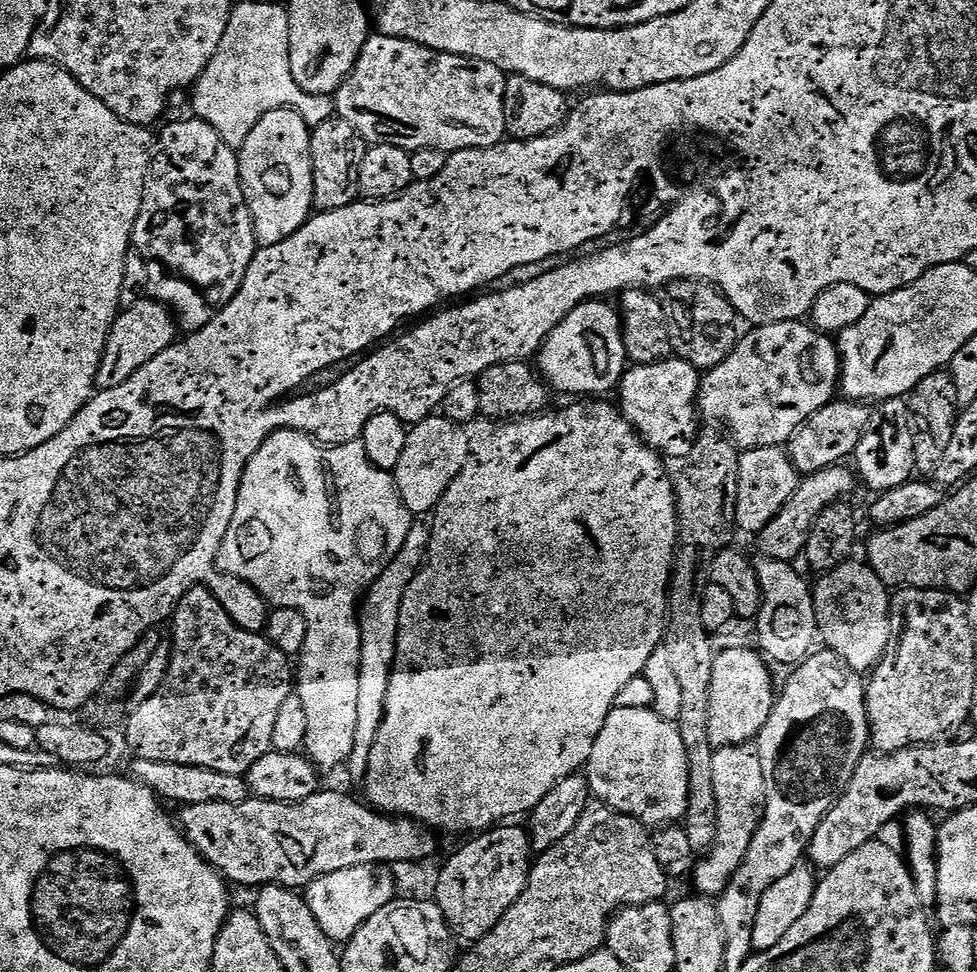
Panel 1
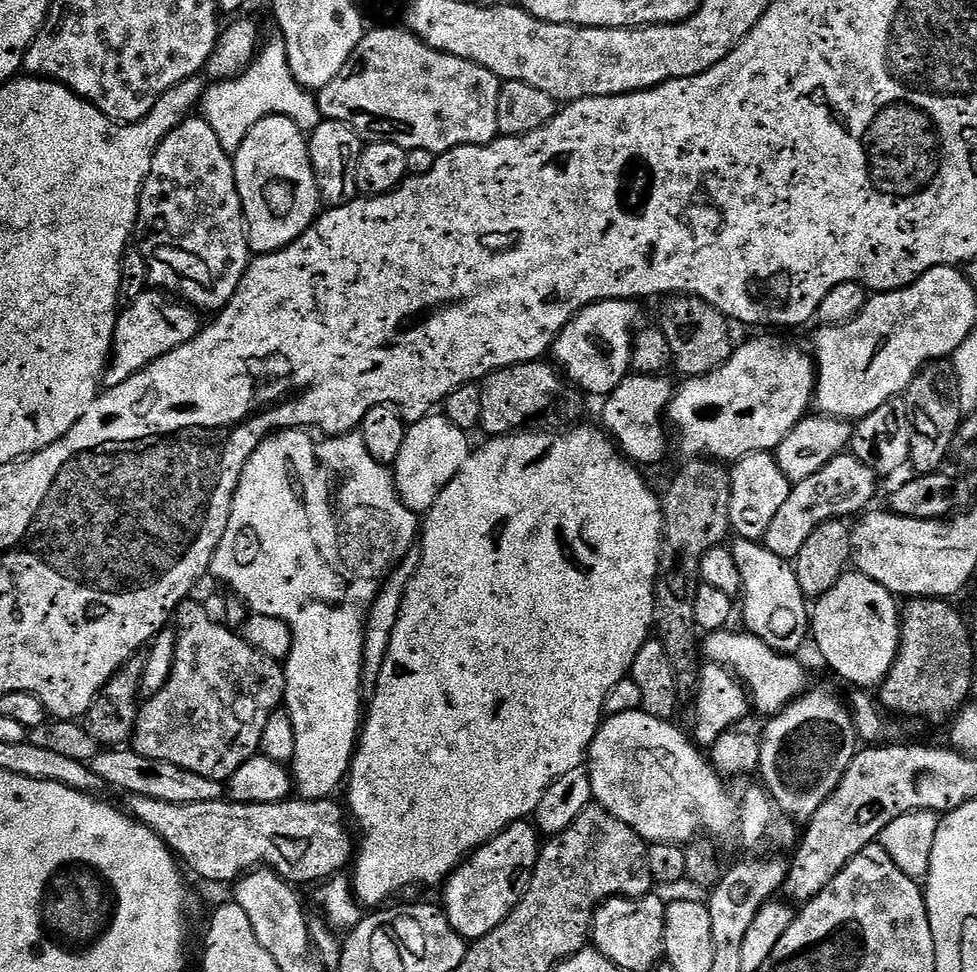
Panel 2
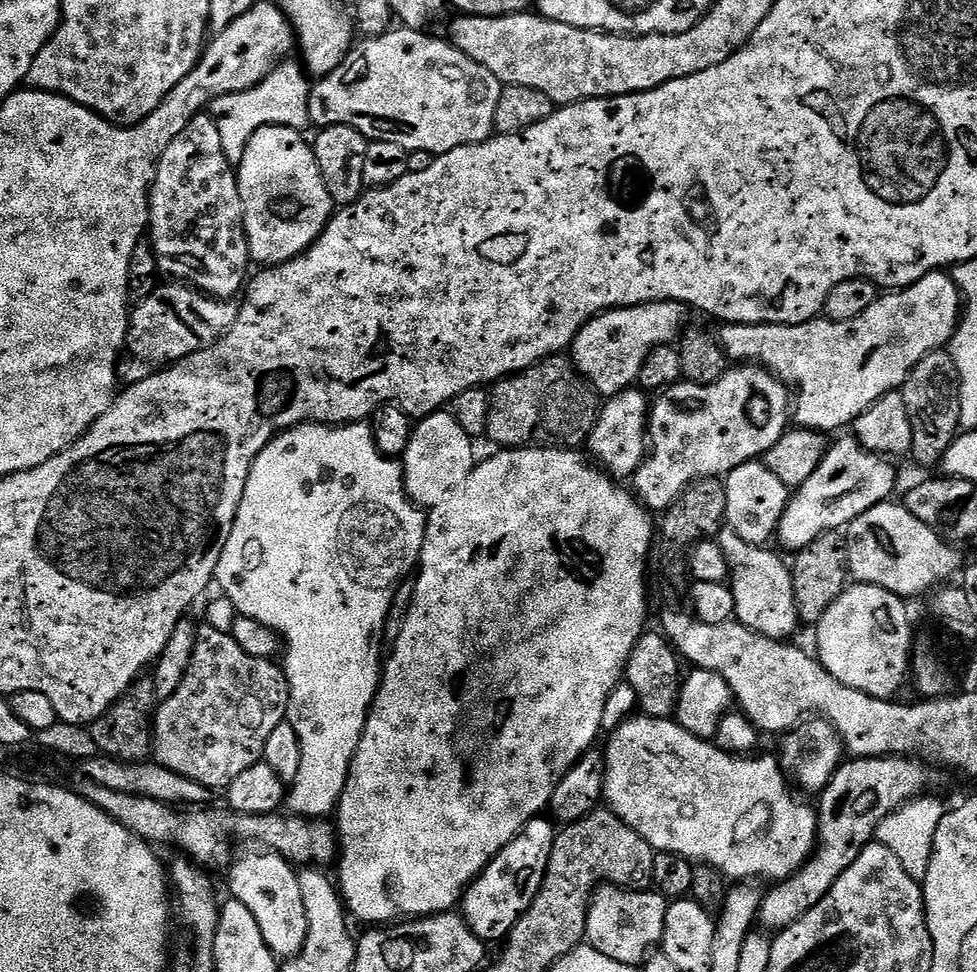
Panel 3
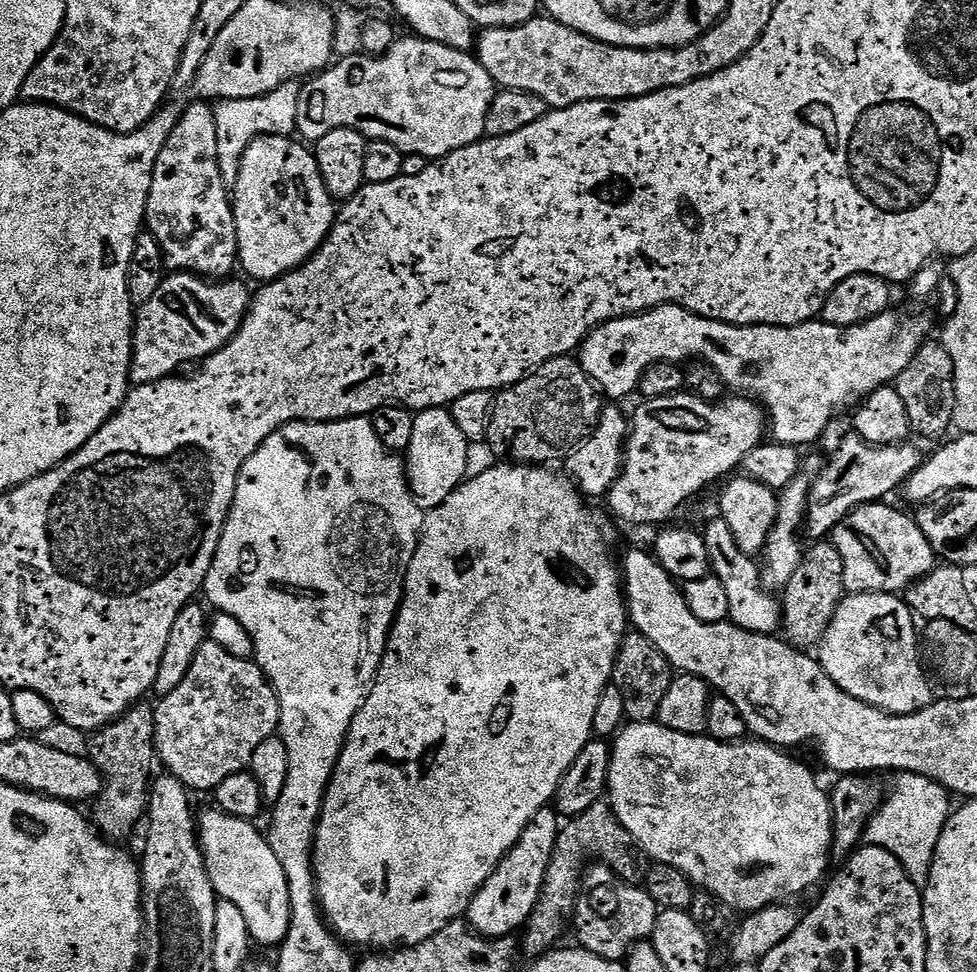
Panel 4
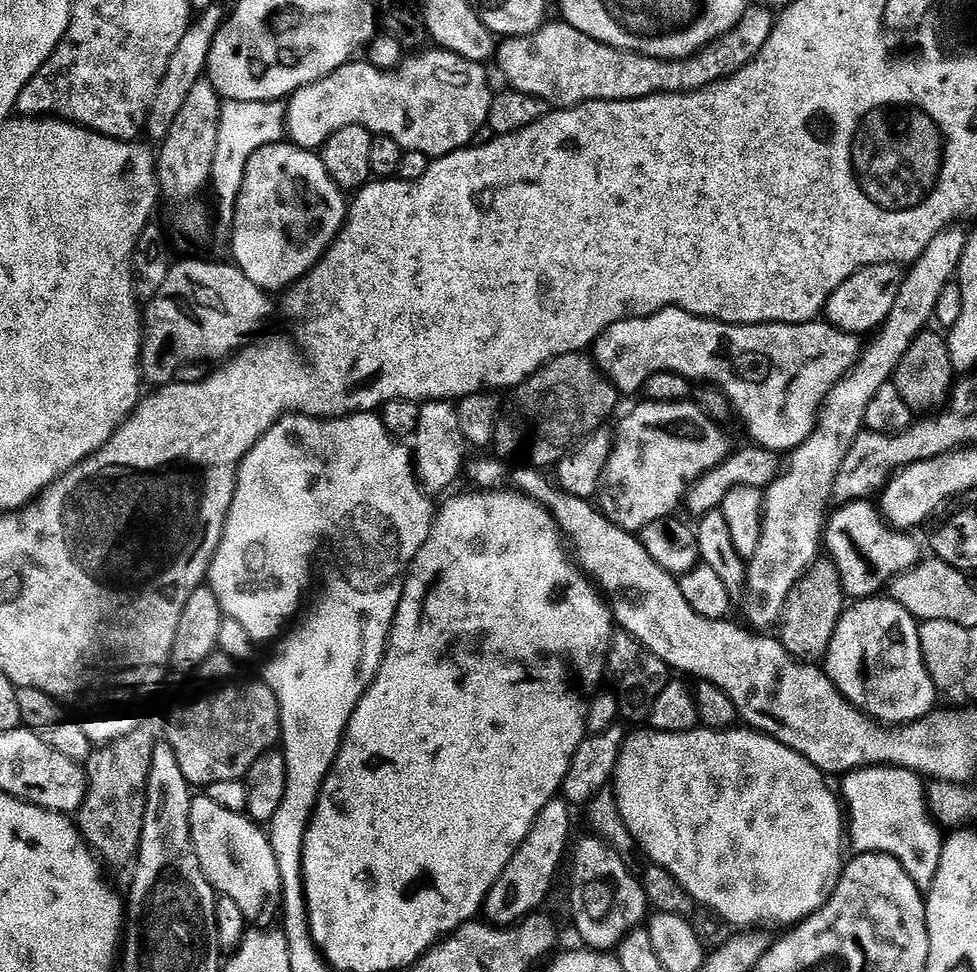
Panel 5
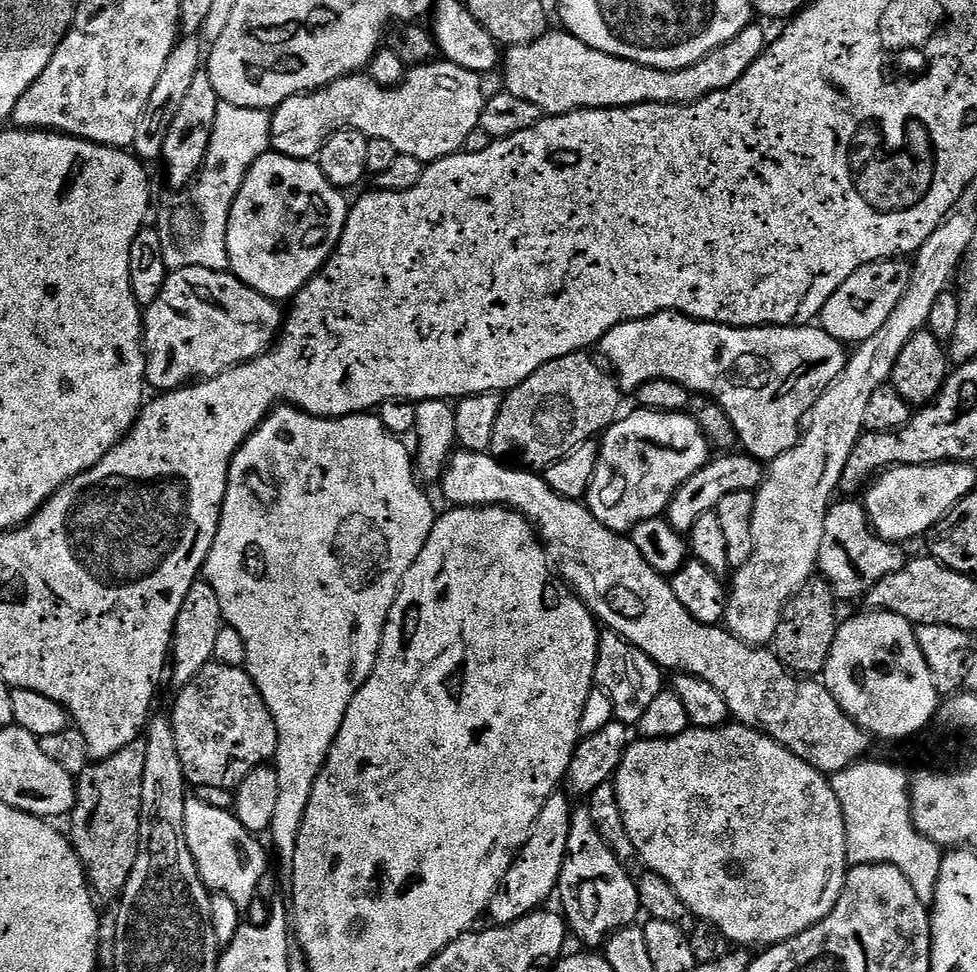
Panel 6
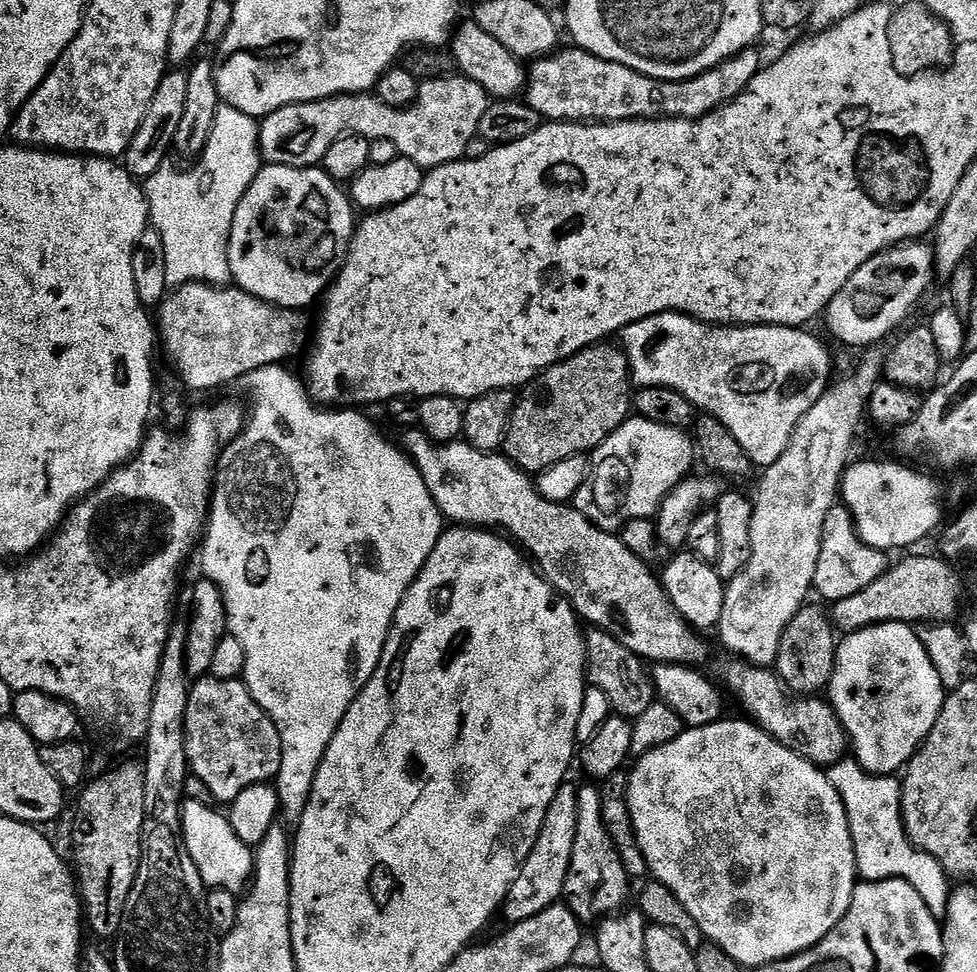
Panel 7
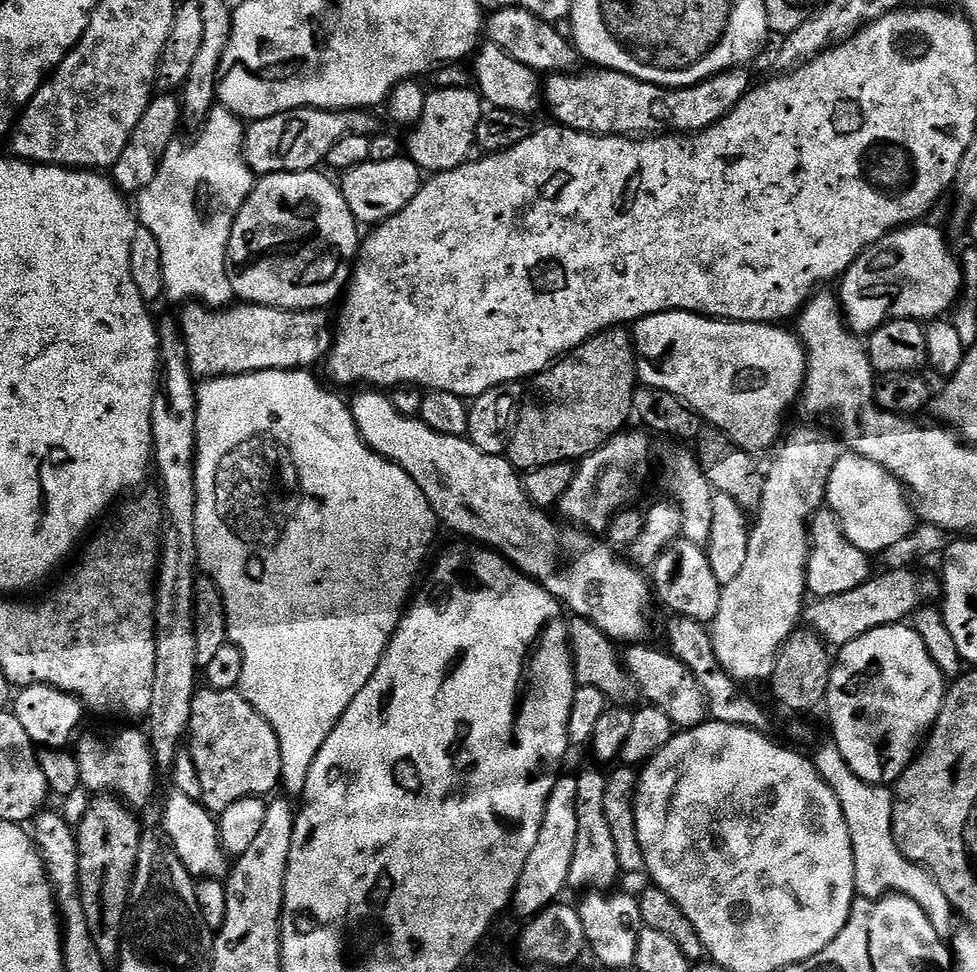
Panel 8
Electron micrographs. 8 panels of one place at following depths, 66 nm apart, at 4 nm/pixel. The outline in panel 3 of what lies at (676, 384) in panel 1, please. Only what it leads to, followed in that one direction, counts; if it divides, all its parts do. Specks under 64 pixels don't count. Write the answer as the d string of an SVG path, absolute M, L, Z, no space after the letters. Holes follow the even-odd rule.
M636 386L627 388L625 392L607 397L599 405L596 413L596 424L588 435L586 448L591 459L617 481L624 482L627 476L628 479L635 477L636 471L643 466L650 451L648 439L650 400L647 398L649 399Z

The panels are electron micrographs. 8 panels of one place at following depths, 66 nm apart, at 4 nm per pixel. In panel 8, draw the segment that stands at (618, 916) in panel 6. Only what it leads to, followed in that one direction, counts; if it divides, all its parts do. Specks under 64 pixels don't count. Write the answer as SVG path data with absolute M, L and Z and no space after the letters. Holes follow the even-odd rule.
M599 767L584 768L575 773L578 782L578 842L574 846L574 858L570 862L568 888L583 890L608 890L622 876L618 862L618 850L614 847L614 833L606 822L607 775Z

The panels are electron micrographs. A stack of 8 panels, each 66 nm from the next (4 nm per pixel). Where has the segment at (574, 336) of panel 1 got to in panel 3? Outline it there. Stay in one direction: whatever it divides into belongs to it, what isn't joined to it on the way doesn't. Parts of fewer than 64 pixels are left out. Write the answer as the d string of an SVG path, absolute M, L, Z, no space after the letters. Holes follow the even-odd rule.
M656 300L652 304L639 304L633 308L611 308L609 312L601 312L580 327L579 334L570 345L570 359L580 371L580 375L601 397L607 398L625 392L639 381L642 362L646 362L650 350L663 344L672 344L685 331L684 312L686 313L685 305L677 304L674 300Z

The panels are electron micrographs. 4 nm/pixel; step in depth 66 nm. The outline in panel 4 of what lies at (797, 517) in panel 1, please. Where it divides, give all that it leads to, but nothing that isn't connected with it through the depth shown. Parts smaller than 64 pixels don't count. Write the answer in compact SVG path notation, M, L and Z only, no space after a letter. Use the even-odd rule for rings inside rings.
M855 434L845 435L840 441L838 450L831 453L828 465L817 475L812 483L812 489L808 492L808 515L806 517L806 532L813 537L813 541L820 542L831 537L832 531L845 520L855 508L861 508L863 504L874 504L888 498L892 491L903 489L908 480L920 469L924 463L925 453L920 453L920 448L913 442L903 444L891 444L880 446L866 442L862 437Z

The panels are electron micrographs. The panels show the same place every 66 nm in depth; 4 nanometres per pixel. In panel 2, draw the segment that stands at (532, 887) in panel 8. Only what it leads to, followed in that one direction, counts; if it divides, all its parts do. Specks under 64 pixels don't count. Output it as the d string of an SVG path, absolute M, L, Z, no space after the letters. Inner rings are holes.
M517 820L515 824L499 832L493 840L477 848L448 877L442 888L442 891L444 891L442 912L443 915L447 916L450 926L454 926L454 930L458 935L469 942L481 940L486 934L493 932L520 905L526 890L530 886L532 875L536 872L536 863L540 861L541 847L542 836L535 823L528 820Z

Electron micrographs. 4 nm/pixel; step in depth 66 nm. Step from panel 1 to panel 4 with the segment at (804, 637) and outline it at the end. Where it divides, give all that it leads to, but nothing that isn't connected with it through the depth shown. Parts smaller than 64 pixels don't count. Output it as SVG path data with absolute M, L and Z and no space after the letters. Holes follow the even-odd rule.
M723 518L707 521L705 528L708 529L703 529L702 535L708 542L708 551L712 554L712 569L722 586L726 586L726 594L730 597L728 620L737 624L739 628L760 632L763 636L779 633L782 628L782 604L777 597L775 600L764 589L761 565L740 549L734 534L730 532L730 526L726 526Z

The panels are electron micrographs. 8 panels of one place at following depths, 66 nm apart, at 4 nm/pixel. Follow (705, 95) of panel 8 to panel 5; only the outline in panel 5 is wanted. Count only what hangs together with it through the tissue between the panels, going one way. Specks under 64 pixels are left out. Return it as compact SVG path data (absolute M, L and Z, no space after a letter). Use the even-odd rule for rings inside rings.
M763 6L745 7L738 26L722 34L714 42L710 42L693 56L684 60L655 60L649 56L639 56L637 52L624 52L609 44L590 38L590 34L582 34L567 22L552 24L546 22L539 30L529 36L509 36L499 41L494 64L500 67L500 72L509 80L511 87L518 92L534 94L542 98L549 106L557 109L574 108L577 104L585 104L591 100L641 100L647 96L659 96L661 92L697 92L719 80L732 76L742 66L746 66L759 54L762 46L766 46L766 38L776 25L773 9Z

